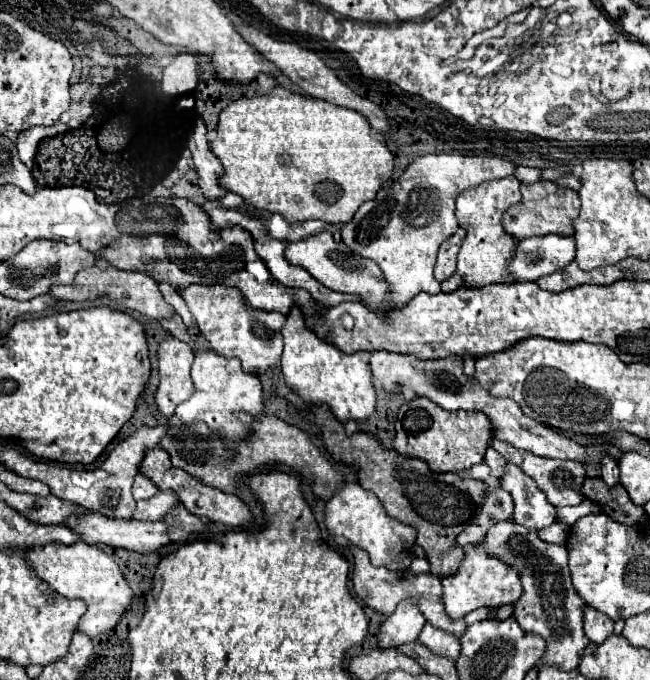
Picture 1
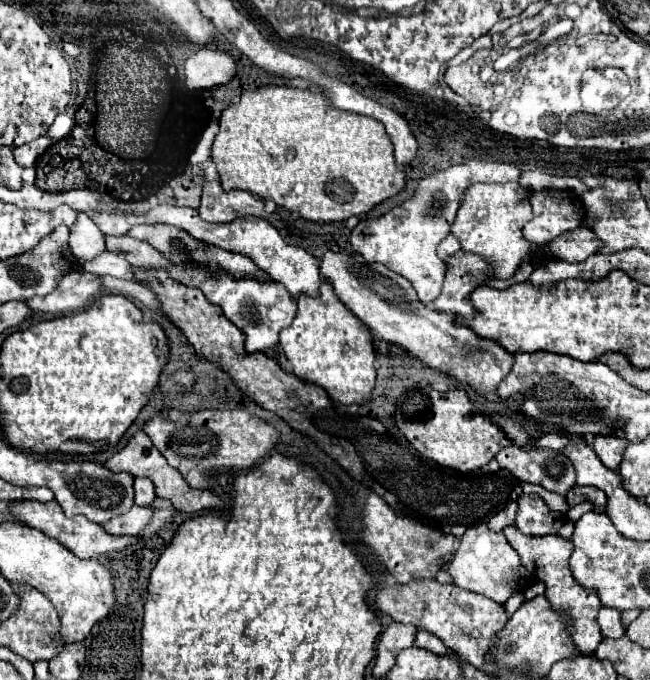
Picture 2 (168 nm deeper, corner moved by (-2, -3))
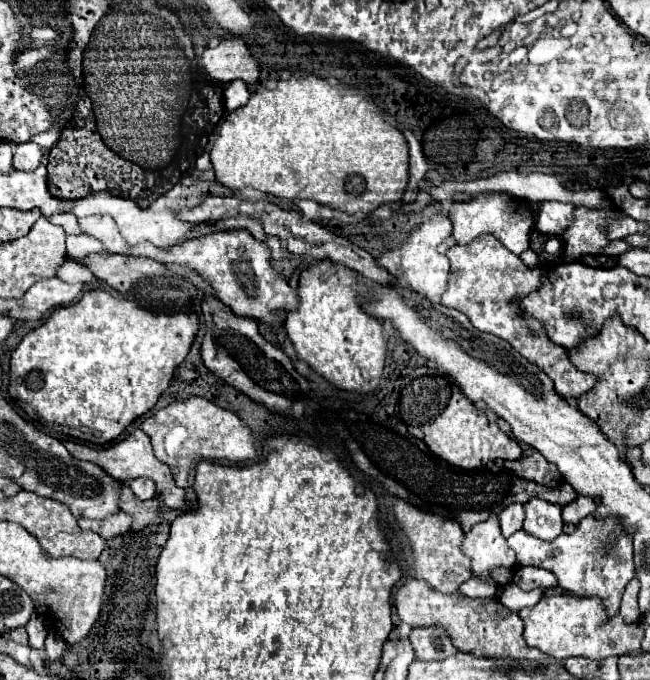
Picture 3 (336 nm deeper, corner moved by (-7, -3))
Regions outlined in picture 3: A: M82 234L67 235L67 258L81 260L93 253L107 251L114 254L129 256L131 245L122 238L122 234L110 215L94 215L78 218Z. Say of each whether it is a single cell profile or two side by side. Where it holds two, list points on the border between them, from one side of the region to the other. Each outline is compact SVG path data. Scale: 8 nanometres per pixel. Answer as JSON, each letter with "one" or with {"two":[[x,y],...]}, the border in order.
{"A":{"two":[[82,234],[90,234],[105,249]]}}

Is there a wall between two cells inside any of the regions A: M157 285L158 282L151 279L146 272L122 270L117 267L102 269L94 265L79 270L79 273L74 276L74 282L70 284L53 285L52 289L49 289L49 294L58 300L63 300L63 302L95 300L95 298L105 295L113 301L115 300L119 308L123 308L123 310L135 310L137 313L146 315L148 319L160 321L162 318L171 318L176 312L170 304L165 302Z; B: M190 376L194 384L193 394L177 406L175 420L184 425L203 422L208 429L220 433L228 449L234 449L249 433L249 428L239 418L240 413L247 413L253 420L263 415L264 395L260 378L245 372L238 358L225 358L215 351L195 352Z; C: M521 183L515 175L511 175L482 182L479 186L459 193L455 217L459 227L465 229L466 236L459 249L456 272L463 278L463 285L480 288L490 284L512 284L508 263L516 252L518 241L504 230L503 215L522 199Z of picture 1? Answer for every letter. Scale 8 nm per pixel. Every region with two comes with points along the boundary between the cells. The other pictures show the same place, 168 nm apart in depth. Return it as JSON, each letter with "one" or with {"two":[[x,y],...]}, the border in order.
{"A":"one","B":"one","C":"one"}

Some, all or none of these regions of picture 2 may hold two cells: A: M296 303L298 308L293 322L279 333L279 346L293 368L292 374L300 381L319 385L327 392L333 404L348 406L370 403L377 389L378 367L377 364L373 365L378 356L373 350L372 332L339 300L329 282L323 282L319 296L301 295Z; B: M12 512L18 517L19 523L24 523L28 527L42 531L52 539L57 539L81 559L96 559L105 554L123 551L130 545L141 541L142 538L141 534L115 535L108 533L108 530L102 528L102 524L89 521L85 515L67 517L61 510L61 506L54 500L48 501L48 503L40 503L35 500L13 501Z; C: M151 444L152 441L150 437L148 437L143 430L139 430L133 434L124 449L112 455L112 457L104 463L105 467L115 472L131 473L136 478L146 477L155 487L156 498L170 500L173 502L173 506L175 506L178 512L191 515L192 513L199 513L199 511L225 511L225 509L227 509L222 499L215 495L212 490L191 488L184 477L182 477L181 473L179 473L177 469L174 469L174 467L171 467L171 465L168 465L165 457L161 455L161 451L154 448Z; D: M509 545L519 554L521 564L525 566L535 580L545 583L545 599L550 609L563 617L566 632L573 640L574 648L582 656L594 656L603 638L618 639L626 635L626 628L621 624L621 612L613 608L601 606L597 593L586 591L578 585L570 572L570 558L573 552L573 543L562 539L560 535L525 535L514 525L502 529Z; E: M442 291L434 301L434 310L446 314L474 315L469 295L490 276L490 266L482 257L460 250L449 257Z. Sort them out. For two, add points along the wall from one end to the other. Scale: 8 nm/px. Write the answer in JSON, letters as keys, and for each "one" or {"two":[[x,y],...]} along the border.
{"A":"one","B":"one","C":"one","D":{"two":[[602,608],[597,612],[595,621],[603,637]]},"E":"one"}

